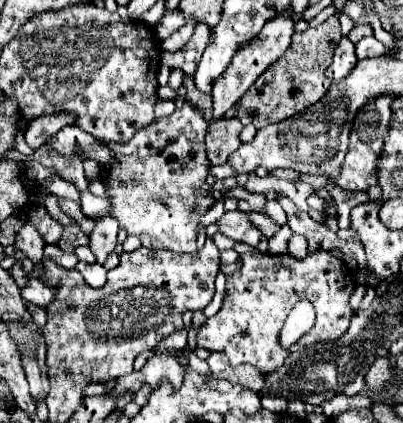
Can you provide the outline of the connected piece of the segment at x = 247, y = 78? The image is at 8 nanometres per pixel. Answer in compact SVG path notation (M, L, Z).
M285 9L281 15L277 15L277 17L273 17L271 21L265 23L263 31L251 41L251 45L239 49L239 51L233 55L229 67L223 71L223 75L221 75L221 77L215 81L215 85L213 85L213 93L211 93L211 95L213 95L213 107L211 107L211 109L213 109L213 119L211 119L211 121L219 121L219 119L245 95L245 91L253 85L253 81L255 81L271 63L275 63L275 59L279 59L279 55L283 55L283 51L287 51L287 47L289 47L289 43L291 43L293 31L295 31L295 21L291 19L291 11Z

